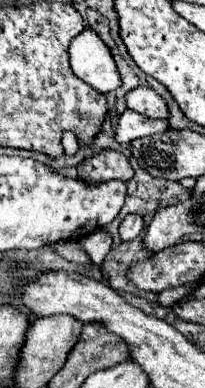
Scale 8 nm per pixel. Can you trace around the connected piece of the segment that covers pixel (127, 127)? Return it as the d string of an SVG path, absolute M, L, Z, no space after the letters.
M126 109L118 119L118 125L114 129L114 139L120 145L130 145L130 141L134 141L138 137L164 133L166 129L168 129L166 119L150 119L150 117L136 113L136 111Z

